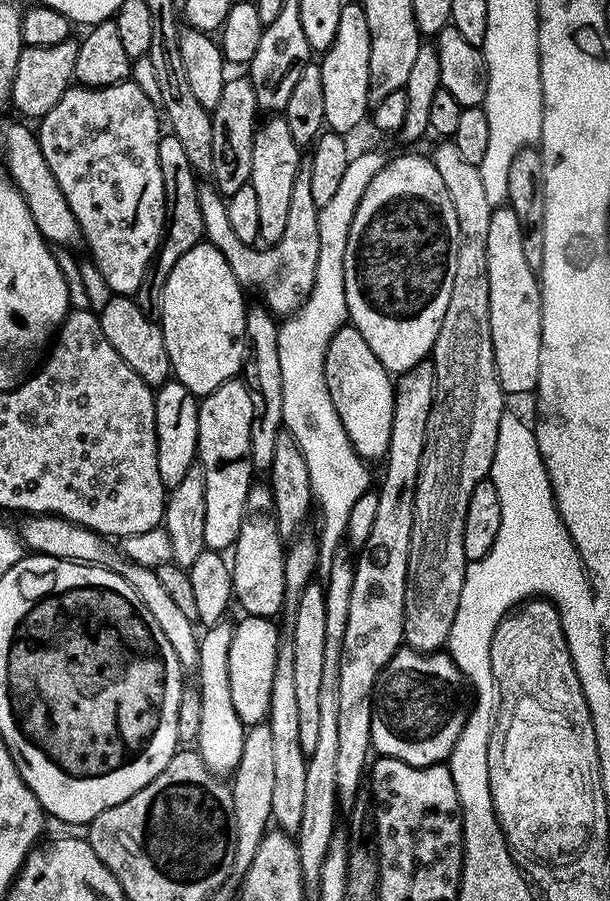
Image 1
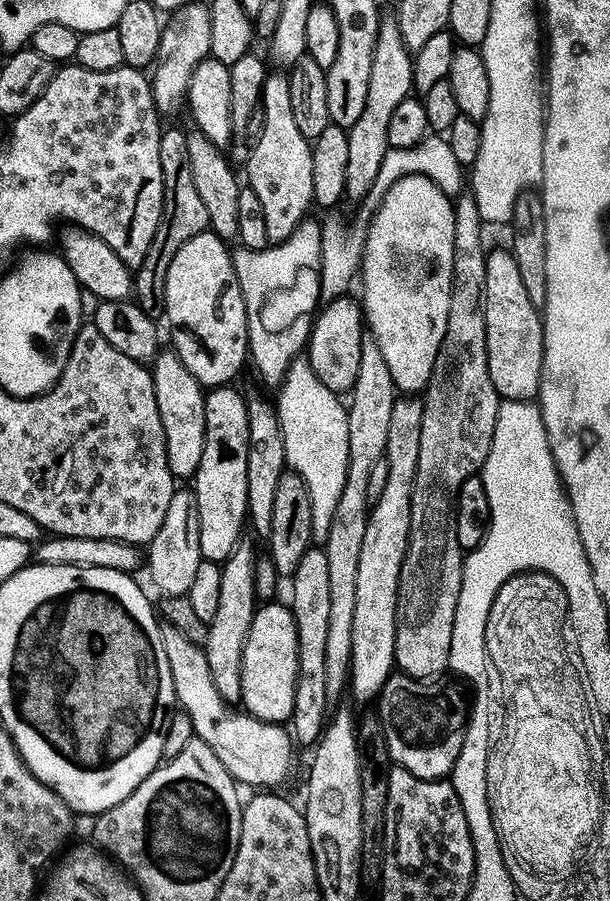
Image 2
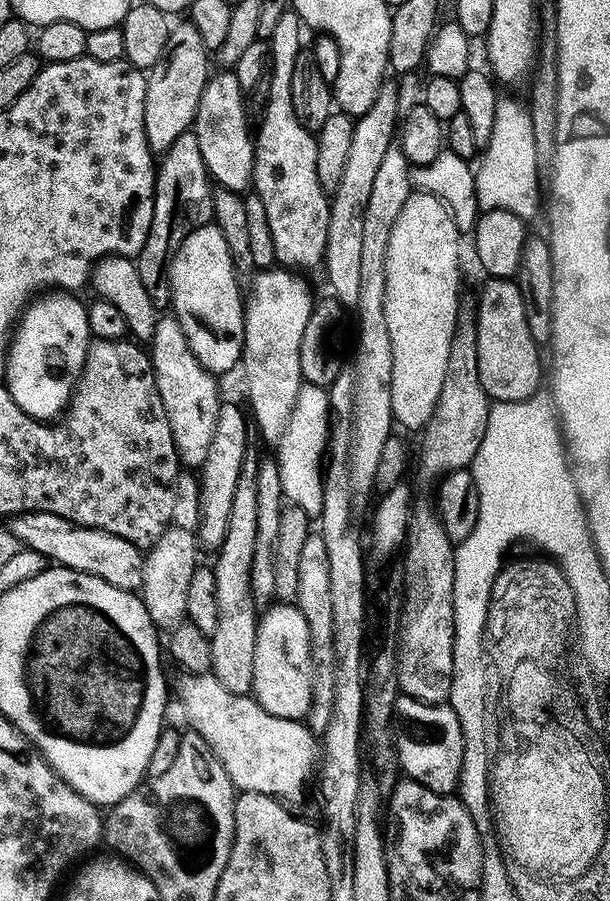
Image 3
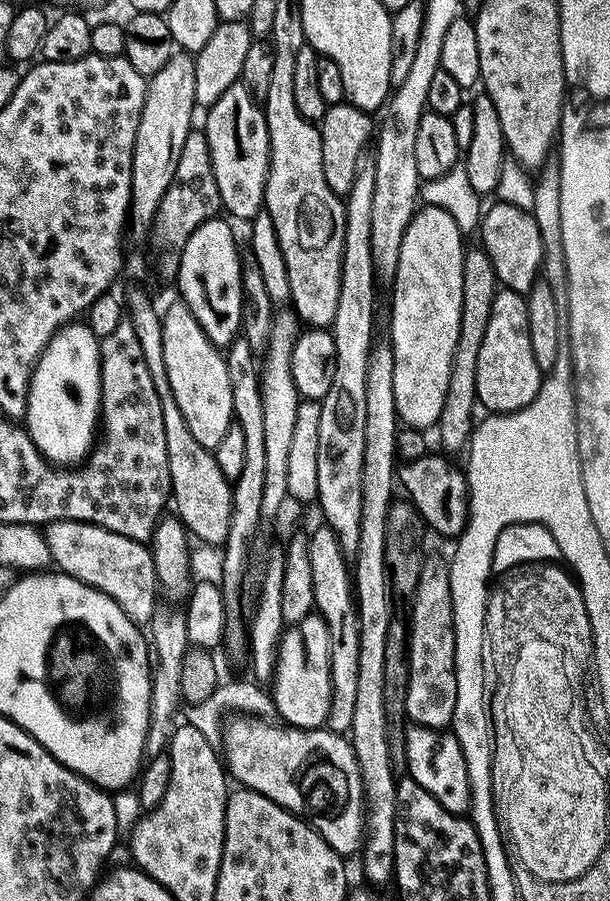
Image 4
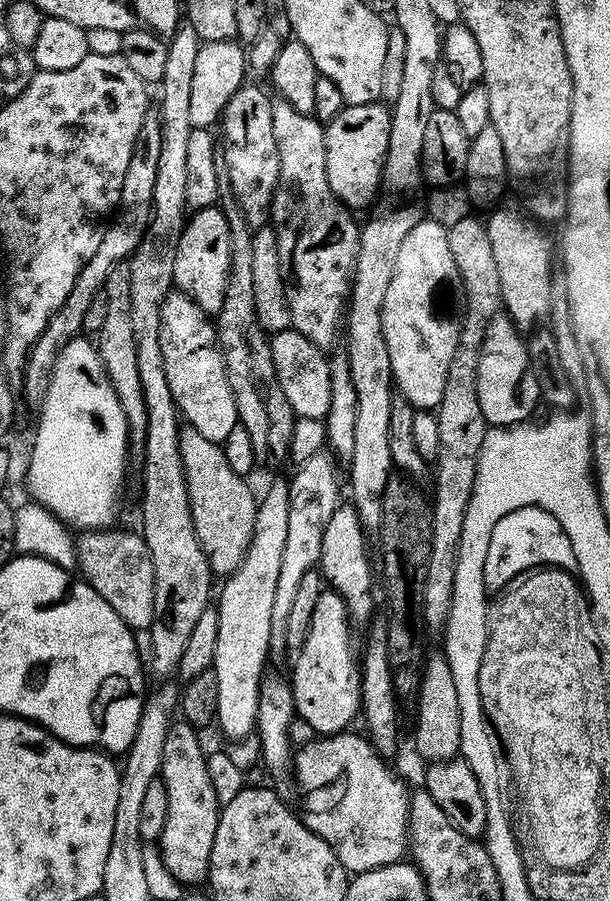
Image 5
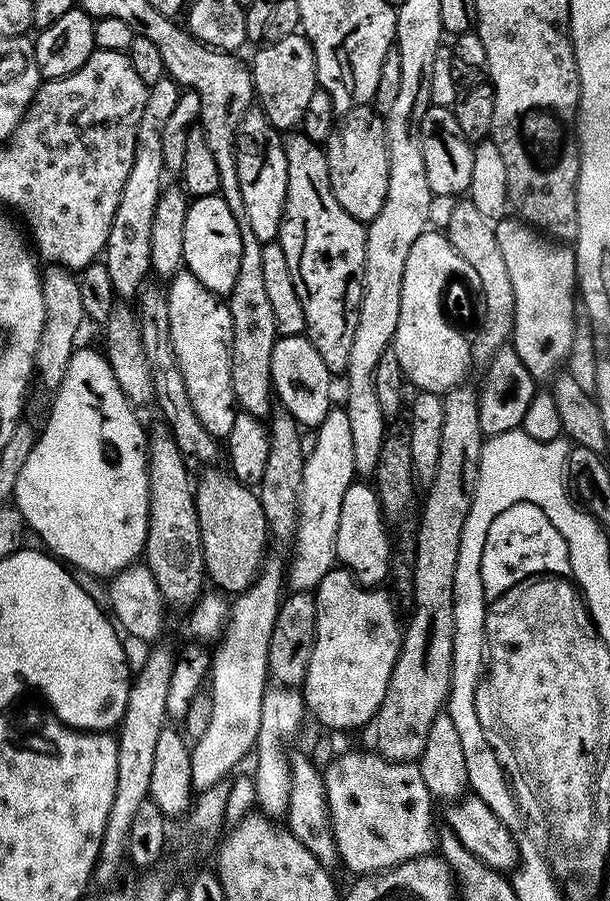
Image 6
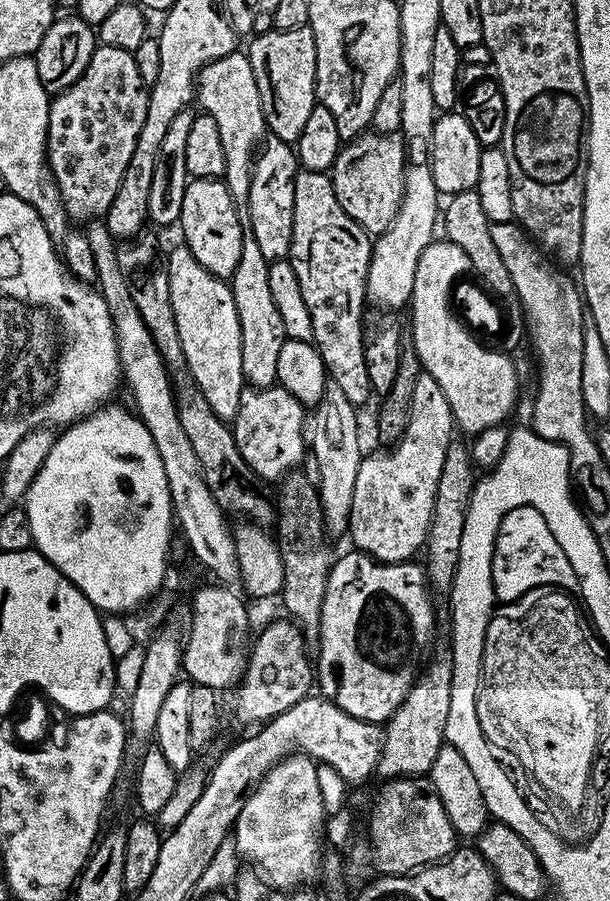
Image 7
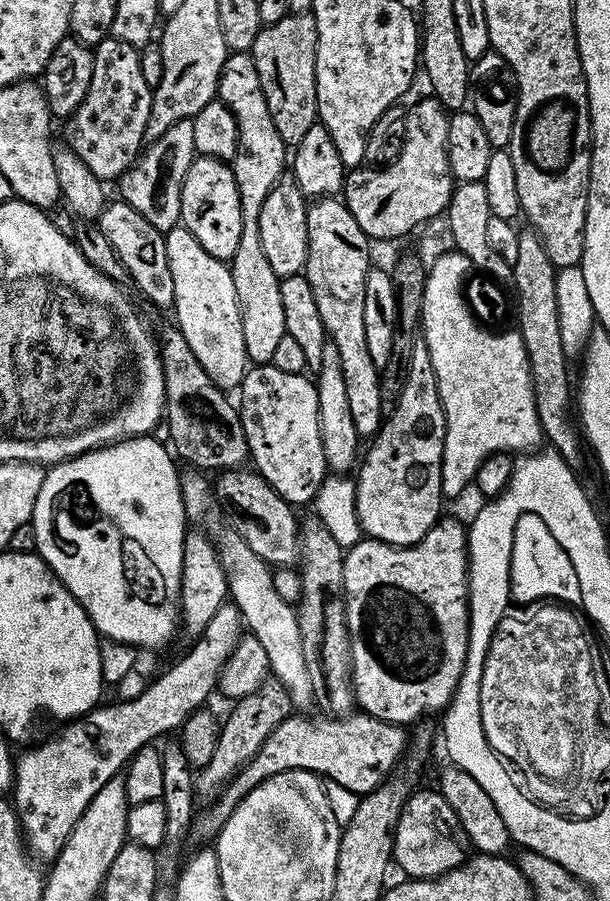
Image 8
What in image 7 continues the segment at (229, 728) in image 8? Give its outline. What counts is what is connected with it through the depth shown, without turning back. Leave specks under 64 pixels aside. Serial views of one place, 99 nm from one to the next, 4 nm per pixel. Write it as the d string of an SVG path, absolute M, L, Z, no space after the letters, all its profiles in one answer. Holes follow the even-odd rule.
M283 619L270 621L257 636L255 633L254 639L251 641L242 673L242 683L239 685L241 688L236 694L236 720L240 724L263 726L278 714L290 710L290 706L305 700L313 691L314 664L310 659L310 650L304 644L304 636L300 633L300 629L292 623L291 619Z

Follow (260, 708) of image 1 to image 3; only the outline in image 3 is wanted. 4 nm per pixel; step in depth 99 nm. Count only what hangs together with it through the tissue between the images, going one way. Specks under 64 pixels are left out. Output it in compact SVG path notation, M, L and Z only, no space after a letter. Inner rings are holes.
M276 602L259 617L254 646L254 682L251 695L278 718L303 721L312 705L312 644L299 608L292 602Z

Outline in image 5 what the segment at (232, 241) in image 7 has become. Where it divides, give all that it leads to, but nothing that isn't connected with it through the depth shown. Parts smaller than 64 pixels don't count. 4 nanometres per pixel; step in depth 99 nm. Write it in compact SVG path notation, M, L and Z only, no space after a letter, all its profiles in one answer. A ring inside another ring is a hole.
M219 207L202 208L187 217L178 244L175 287L191 296L204 312L218 314L224 308L232 270L232 231Z

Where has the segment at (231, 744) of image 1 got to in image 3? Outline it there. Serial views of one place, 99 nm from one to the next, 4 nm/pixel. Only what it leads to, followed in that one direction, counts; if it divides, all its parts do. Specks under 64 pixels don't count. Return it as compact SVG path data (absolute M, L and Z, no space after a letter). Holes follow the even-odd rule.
M241 482L234 486L234 502L230 502L228 524L224 527L226 538L215 553L216 597L218 598L218 626L210 637L212 641L211 675L218 678L220 688L225 693L233 692L239 696L251 693L254 682L254 646L256 645L256 625L258 623L258 605L252 597L250 586L250 562L254 562L254 538L258 538L258 490L255 483Z

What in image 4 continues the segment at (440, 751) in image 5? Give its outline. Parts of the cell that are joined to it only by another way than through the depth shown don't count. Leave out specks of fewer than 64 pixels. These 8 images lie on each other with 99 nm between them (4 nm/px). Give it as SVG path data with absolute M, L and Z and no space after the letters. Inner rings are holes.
M426 562L418 578L408 625L408 710L407 719L424 728L444 730L452 723L454 698L458 690L454 670L454 626L448 564Z

